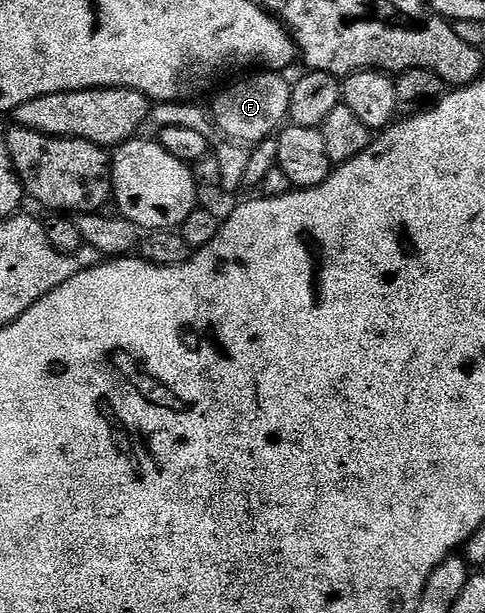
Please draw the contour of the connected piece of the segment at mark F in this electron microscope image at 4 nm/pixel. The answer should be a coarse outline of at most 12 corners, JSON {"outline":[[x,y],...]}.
{"outline":[[251,73],[214,98],[213,125],[239,144],[277,135],[291,83]]}

